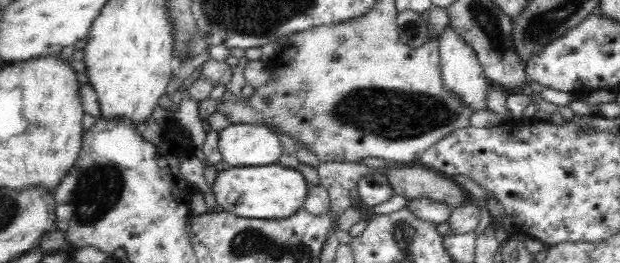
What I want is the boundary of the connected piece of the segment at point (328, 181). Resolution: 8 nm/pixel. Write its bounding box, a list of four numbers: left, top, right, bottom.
[318,161,376,219]

